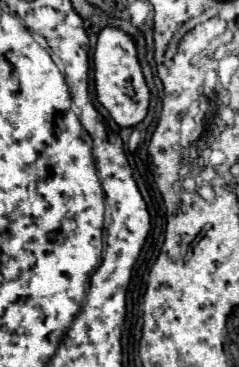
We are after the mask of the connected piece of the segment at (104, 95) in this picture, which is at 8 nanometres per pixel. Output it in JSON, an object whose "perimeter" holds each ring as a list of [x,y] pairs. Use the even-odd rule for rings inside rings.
{"perimeter":[[[106,26],[98,34],[94,50],[94,80],[98,102],[110,112],[110,116],[118,126],[136,126],[146,118],[150,104],[150,90],[146,86],[142,66],[138,62],[136,42],[130,34],[114,26]]]}

